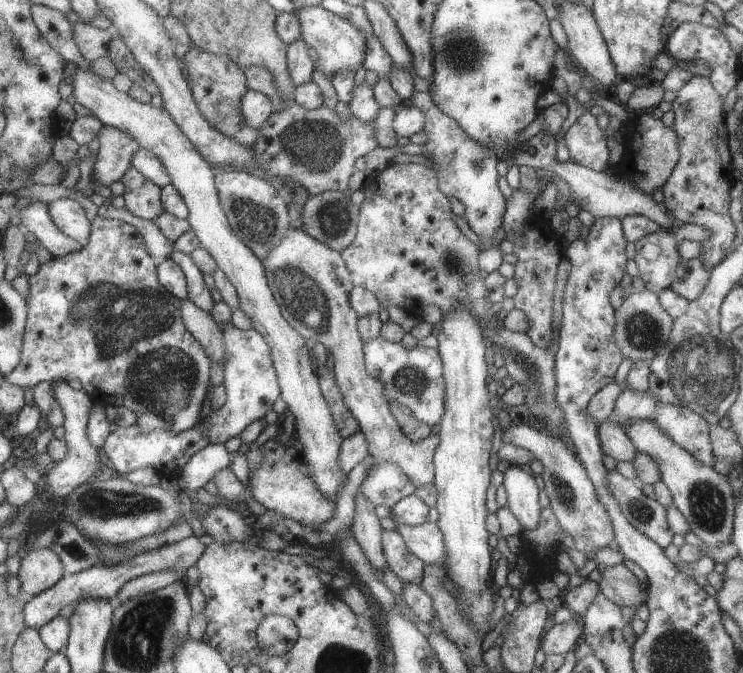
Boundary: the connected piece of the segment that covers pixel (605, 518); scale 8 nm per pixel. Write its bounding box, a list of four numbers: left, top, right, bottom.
[502,423,618,555]

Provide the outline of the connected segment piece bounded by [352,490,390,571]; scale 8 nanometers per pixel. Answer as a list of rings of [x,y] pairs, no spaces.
[[[361,490],[357,498],[358,511],[353,529],[357,540],[365,548],[374,567],[379,570],[390,568],[389,556],[385,550],[385,530],[376,512],[376,506]]]

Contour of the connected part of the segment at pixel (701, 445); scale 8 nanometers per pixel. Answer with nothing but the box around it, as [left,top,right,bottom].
[611,387,713,467]

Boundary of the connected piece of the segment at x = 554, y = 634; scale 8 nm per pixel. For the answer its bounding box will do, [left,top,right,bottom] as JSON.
[540,615,583,655]

